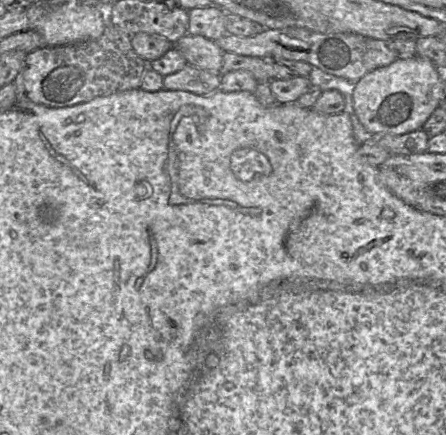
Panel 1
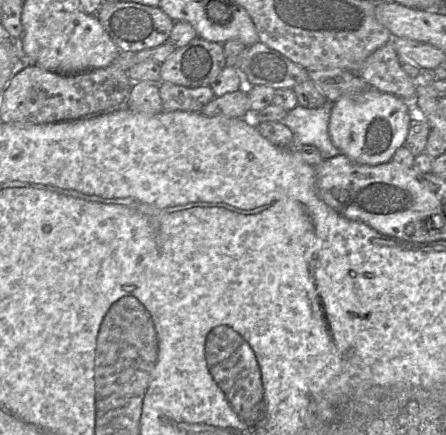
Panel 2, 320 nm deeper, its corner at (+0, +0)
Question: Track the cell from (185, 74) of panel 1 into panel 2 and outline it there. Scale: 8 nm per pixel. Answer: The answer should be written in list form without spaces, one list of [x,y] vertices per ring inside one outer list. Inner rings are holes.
[[[166,82],[159,83],[159,95],[165,112],[201,112],[215,97],[210,86],[187,88]]]

